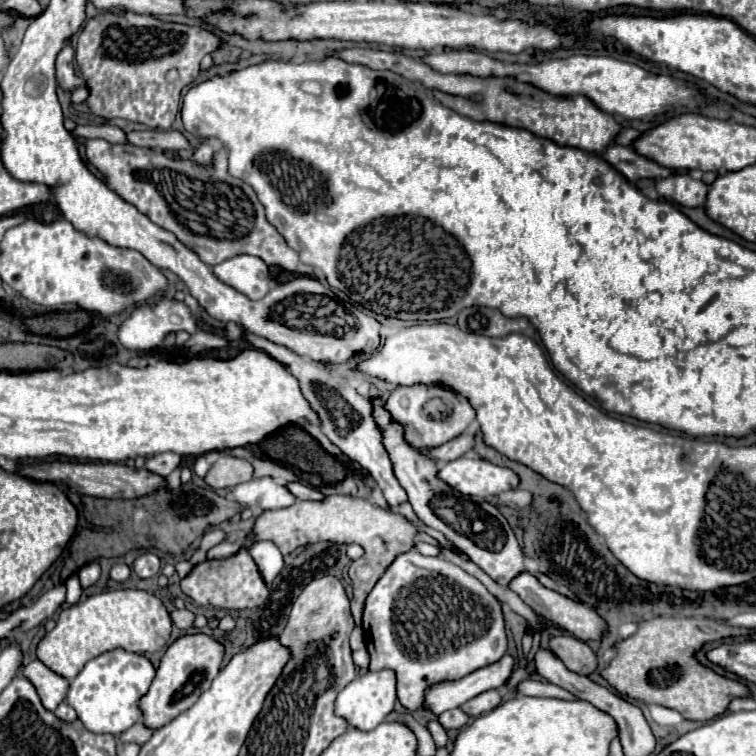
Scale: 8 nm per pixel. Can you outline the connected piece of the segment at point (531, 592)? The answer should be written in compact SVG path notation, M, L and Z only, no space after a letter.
M528 571L518 573L518 575L510 581L508 587L510 587L530 609L534 609L538 615L542 615L542 617L554 621L554 623L560 625L566 633L576 635L576 637L582 639L582 641L588 641L588 639L598 641L598 639L602 637L602 633L606 631L604 621L600 619L600 615L596 615L594 611L590 611L590 607L586 607L586 605L582 605L582 603L576 603L576 601L572 601L570 597L560 595L560 593L554 591L554 589L544 587L544 585L538 581L538 577L534 577L534 575L528 573Z

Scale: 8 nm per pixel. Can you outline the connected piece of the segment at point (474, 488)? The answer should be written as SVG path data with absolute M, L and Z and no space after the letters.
M454 459L438 469L438 479L462 495L488 497L518 487L518 475L484 459Z

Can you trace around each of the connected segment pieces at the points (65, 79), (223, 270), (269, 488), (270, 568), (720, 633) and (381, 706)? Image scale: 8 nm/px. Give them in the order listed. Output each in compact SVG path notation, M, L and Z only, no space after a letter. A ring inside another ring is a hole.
M68 43L62 47L62 51L56 57L56 79L58 79L60 87L66 91L86 85L74 71L74 49Z
M234 255L212 267L212 273L226 285L250 299L262 299L270 289L266 263L254 255Z
M252 479L248 483L242 483L232 489L232 497L254 511L266 511L266 509L284 509L294 505L296 497L282 485L278 485L274 479Z
M254 543L254 547L248 549L252 559L262 571L262 577L266 583L272 583L276 575L284 569L284 559L280 549L274 543Z
M654 617L650 621L638 621L634 635L614 645L616 657L600 673L618 693L644 703L656 703L678 711L684 719L710 721L728 709L734 697L746 695L746 687L740 681L716 675L708 667L694 661L694 653L708 641L748 635L750 629L728 627L706 617Z
M378 671L378 673L364 673L362 677L356 677L350 685L346 685L334 703L334 715L342 717L350 729L370 731L376 725L380 725L392 711L394 711L396 695L394 695L394 671ZM370 687L370 691L368 691Z

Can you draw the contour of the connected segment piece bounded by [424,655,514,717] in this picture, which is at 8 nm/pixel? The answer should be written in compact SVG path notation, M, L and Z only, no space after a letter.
M504 655L498 663L492 663L488 667L482 667L458 681L440 681L428 687L424 695L424 709L434 713L436 717L448 709L456 709L468 699L498 689L506 683L514 667L514 659L510 655Z

